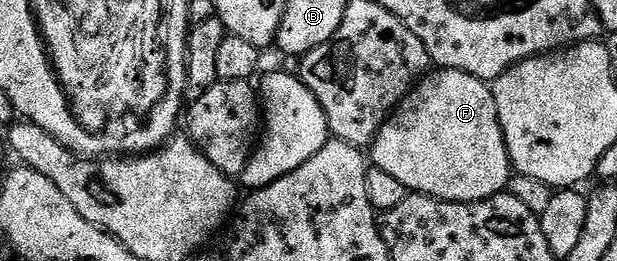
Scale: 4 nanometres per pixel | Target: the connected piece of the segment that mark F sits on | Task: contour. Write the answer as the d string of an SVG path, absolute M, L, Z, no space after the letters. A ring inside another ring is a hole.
M437 68L435 71L429 72L412 86L410 92L401 99L391 117L378 131L378 135L373 139L370 146L370 161L375 168L386 171L389 175L394 175L394 179L398 179L398 183L405 185L411 192L424 193L428 197L437 197L440 201L481 201L487 197L493 197L495 193L505 192L508 188L510 162L491 88L466 71Z

